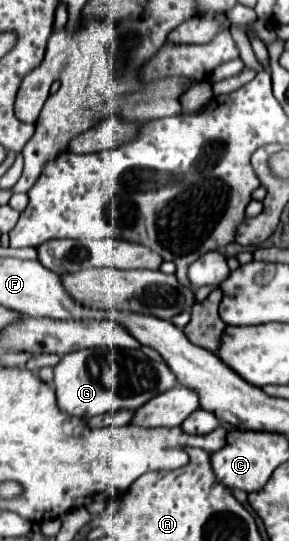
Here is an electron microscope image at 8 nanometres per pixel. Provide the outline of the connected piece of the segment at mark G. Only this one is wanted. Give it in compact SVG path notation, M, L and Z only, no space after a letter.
M107 347L81 349L63 355L53 371L57 407L77 417L93 417L117 409L139 409L139 405L145 405L149 399L175 385L171 369L163 361L145 359L141 349L123 349L123 353Z

